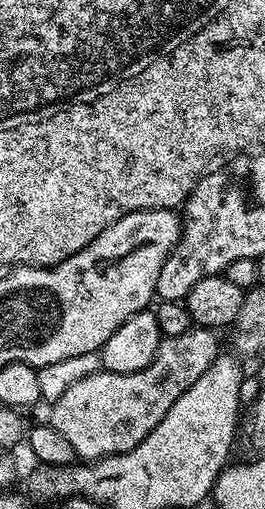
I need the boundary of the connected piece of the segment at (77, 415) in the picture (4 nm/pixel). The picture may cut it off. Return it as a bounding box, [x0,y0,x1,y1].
[50,328,222,462]

